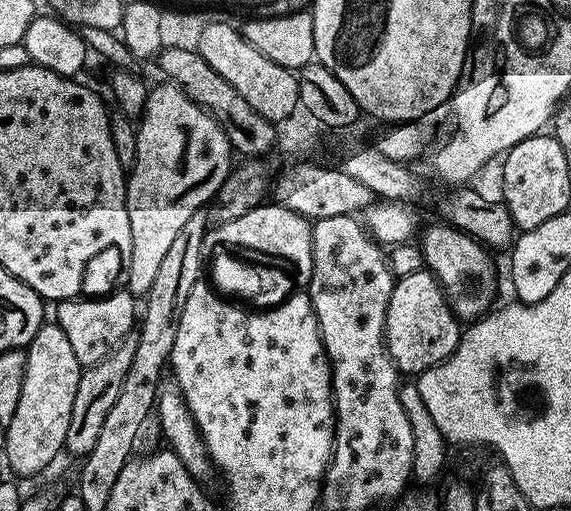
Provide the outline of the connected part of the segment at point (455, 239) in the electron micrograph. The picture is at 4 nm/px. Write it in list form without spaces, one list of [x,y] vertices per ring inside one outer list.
[[[440,223],[433,224],[426,232],[424,229],[420,233],[419,247],[425,255],[425,268],[441,283],[445,301],[449,303],[449,309],[458,321],[472,322],[494,307],[493,299],[497,296],[497,268],[488,256],[490,253],[486,245],[448,223]]]

